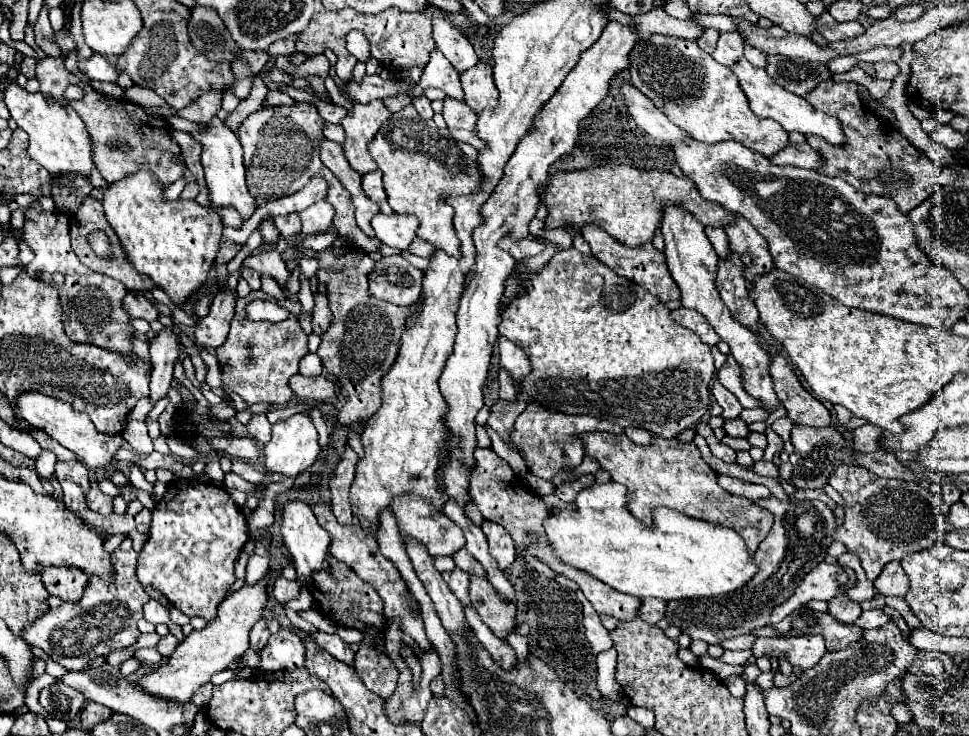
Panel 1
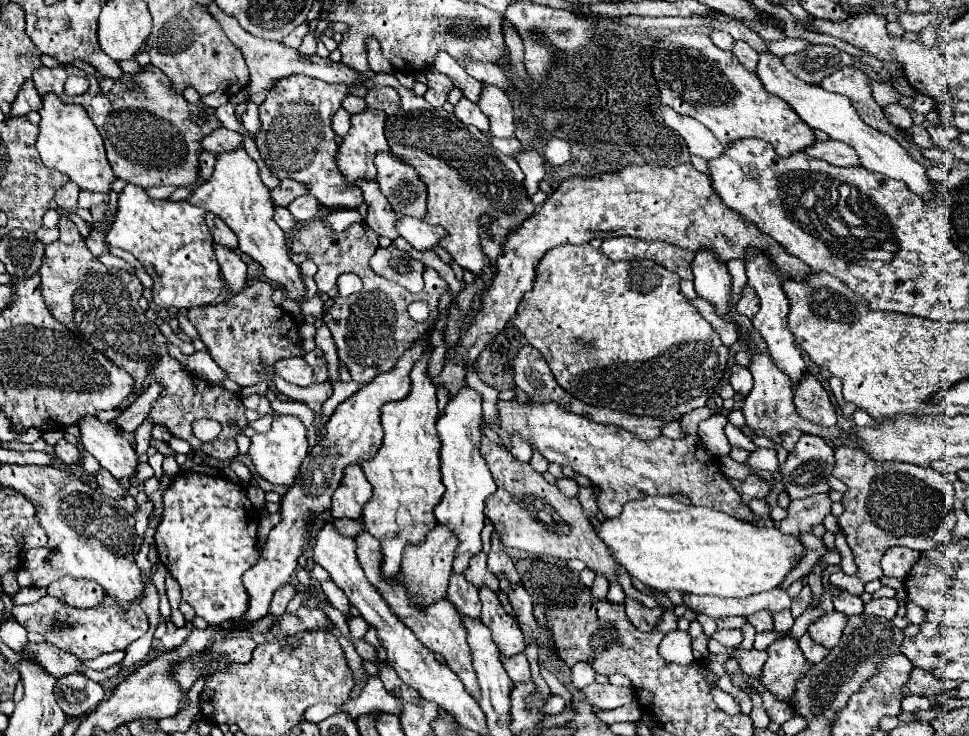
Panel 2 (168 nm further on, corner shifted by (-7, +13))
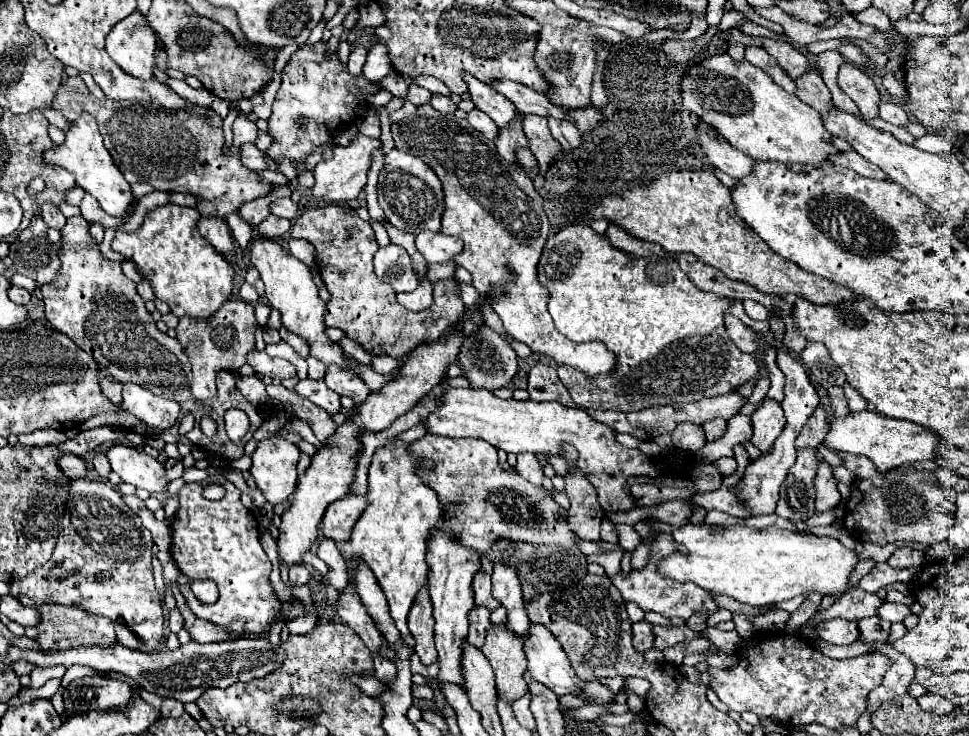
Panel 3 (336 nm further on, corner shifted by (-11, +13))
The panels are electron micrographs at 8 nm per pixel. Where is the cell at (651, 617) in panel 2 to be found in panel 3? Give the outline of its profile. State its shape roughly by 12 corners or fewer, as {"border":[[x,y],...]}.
{"border":[[649,622],[633,624],[633,648],[641,654],[653,648]]}

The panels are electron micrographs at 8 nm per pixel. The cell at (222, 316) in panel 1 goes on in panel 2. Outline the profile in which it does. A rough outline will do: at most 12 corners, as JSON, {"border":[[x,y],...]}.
{"border":[[215,244],[227,298],[245,288],[247,266],[233,250]]}

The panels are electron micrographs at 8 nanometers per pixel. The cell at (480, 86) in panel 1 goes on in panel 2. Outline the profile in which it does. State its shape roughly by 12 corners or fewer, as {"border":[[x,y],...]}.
{"border":[[483,84],[479,108],[493,136],[515,136],[509,96]]}

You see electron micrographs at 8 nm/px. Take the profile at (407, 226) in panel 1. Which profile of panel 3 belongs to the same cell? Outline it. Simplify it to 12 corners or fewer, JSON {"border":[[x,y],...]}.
{"border":[[423,230],[417,250],[429,264],[453,260],[463,250],[459,236]]}

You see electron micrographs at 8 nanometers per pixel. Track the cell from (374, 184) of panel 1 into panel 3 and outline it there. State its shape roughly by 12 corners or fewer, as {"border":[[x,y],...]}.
{"border":[[385,154],[377,200],[409,234],[439,232],[437,174],[419,156]]}

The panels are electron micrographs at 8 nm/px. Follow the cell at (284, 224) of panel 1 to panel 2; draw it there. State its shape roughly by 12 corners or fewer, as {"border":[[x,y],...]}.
{"border":[[275,206],[273,220],[281,230],[291,230],[297,220],[283,206]]}

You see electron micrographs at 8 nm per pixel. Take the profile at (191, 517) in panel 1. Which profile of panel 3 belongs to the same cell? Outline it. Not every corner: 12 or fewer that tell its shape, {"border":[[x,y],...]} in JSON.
{"border":[[223,476],[179,490],[171,556],[197,618],[261,636],[277,614],[259,522]]}

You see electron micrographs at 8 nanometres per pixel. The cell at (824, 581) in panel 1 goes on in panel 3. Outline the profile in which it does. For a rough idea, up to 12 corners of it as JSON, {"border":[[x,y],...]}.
{"border":[[669,534],[651,542],[641,570],[611,576],[627,602],[665,618],[717,610],[693,582],[657,572],[657,562],[685,550]]}

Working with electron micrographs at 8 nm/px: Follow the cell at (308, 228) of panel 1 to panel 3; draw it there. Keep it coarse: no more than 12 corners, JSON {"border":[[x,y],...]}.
{"border":[[291,198],[269,204],[273,216],[295,220],[299,206]]}

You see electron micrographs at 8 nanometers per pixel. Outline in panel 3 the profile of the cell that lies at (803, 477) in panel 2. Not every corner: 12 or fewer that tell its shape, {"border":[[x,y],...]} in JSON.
{"border":[[801,450],[781,486],[777,516],[805,522],[815,514],[819,456]]}

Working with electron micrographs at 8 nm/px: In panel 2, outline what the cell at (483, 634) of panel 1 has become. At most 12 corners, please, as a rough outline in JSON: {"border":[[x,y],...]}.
{"border":[[503,656],[503,666],[513,682],[531,680],[527,656]]}

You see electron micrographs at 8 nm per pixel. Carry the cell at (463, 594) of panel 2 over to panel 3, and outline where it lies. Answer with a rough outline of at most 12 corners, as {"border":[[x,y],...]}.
{"border":[[473,608],[467,642],[481,648],[489,628],[489,610]]}

